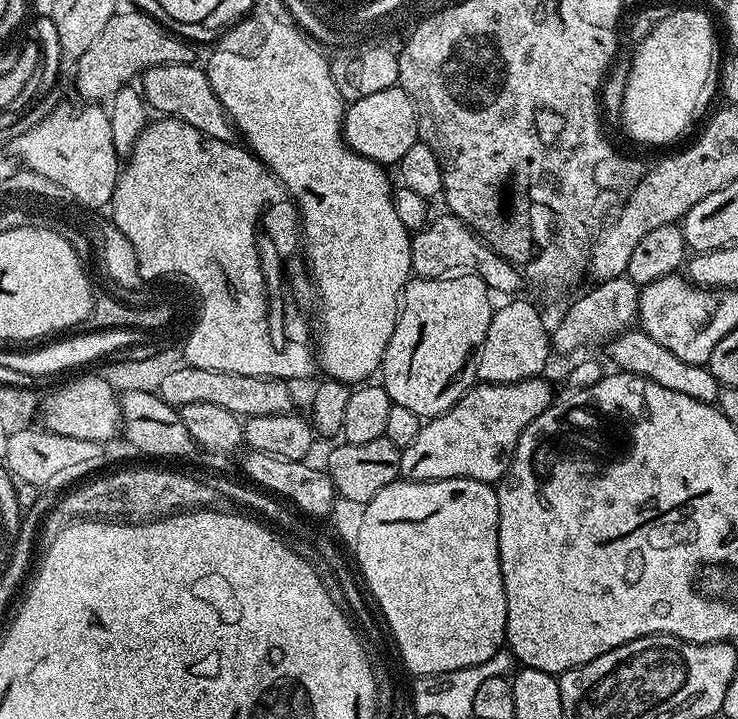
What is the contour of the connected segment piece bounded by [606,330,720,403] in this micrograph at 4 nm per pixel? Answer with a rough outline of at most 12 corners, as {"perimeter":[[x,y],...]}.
{"perimeter":[[643,330],[607,341],[629,377],[704,403],[720,385],[702,364],[682,362]]}

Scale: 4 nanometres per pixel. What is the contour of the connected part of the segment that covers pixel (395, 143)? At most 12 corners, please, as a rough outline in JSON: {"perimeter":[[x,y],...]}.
{"perimeter":[[399,86],[344,110],[358,154],[399,165],[418,143],[414,102]]}

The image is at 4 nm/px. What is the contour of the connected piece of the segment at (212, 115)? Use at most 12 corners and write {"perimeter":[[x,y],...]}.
{"perimeter":[[195,63],[145,69],[153,113],[210,138],[235,141],[207,71]]}

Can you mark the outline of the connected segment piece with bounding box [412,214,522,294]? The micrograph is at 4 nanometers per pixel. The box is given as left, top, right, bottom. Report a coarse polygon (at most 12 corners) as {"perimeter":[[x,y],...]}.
{"perimeter":[[451,214],[412,236],[412,270],[477,276],[493,293],[522,272]]}

